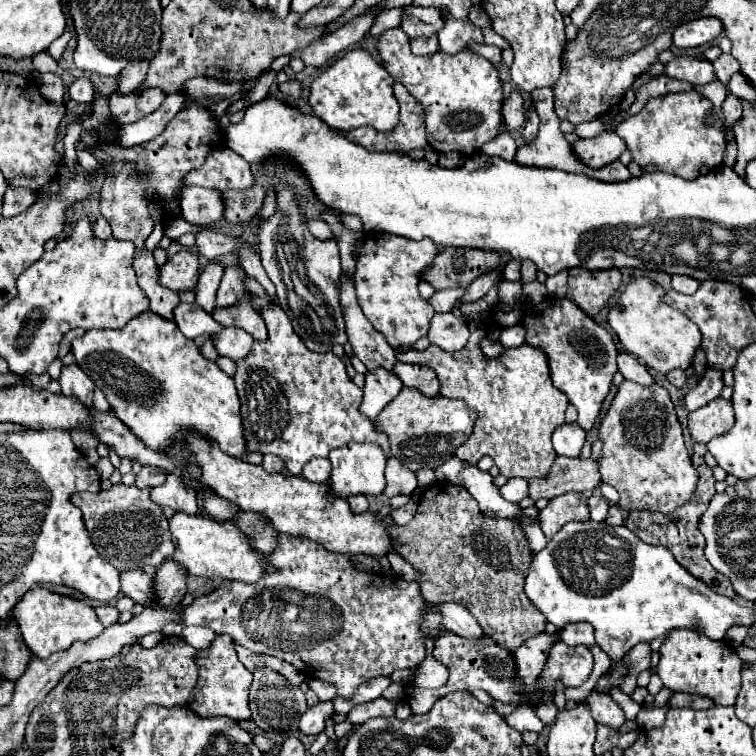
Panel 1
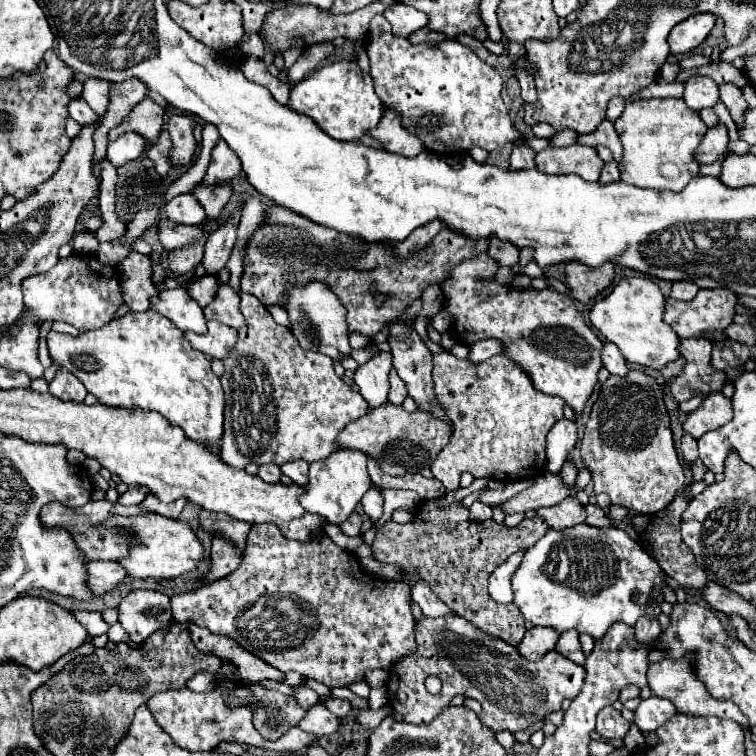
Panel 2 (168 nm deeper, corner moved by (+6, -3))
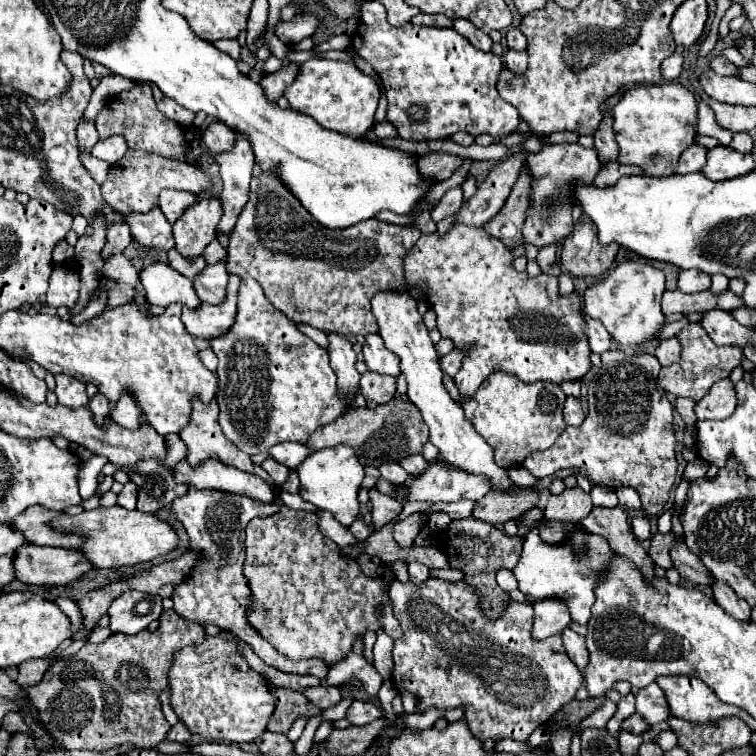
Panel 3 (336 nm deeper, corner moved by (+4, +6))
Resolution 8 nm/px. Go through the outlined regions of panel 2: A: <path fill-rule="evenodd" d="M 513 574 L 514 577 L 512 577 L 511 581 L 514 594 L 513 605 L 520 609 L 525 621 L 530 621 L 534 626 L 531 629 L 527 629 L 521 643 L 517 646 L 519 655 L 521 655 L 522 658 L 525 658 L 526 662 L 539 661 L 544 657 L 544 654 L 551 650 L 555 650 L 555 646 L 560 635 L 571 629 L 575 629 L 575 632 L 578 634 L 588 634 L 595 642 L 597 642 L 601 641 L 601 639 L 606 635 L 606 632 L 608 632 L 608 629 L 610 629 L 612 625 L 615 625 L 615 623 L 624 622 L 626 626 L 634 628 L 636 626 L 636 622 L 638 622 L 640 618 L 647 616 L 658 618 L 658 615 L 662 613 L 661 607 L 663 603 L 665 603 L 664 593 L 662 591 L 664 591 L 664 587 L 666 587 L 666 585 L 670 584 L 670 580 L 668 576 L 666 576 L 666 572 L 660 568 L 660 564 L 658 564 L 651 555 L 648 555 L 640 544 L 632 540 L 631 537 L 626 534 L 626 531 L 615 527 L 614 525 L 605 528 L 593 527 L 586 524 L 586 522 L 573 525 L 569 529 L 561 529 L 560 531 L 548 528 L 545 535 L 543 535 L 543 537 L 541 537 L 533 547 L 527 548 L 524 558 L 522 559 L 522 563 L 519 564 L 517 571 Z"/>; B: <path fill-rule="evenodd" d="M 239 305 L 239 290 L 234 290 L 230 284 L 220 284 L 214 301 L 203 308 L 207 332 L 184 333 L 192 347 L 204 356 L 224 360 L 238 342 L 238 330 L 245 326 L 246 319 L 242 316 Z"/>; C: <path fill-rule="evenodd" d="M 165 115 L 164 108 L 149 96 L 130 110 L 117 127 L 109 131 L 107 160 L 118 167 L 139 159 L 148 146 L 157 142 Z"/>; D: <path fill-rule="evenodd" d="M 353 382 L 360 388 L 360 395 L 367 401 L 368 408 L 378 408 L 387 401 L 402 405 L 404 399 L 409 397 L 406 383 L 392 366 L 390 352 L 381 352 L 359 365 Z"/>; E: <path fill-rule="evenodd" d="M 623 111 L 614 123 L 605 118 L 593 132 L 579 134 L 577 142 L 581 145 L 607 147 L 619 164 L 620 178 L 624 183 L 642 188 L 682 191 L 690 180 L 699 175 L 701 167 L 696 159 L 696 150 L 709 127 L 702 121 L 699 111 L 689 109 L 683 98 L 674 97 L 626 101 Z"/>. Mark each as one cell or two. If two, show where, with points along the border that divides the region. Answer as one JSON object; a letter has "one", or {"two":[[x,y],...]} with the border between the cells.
{"A":{"two":[[534,626],[554,628],[560,634]]},"B":{"two":[[207,322],[218,320],[237,330]]},"C":{"two":[[109,142],[124,132],[135,131],[144,137],[148,145]]},"D":{"two":[[393,368],[388,372],[390,385],[387,394],[388,400]]},"E":{"two":[[614,123],[613,125],[622,148],[622,158],[619,164]]}}

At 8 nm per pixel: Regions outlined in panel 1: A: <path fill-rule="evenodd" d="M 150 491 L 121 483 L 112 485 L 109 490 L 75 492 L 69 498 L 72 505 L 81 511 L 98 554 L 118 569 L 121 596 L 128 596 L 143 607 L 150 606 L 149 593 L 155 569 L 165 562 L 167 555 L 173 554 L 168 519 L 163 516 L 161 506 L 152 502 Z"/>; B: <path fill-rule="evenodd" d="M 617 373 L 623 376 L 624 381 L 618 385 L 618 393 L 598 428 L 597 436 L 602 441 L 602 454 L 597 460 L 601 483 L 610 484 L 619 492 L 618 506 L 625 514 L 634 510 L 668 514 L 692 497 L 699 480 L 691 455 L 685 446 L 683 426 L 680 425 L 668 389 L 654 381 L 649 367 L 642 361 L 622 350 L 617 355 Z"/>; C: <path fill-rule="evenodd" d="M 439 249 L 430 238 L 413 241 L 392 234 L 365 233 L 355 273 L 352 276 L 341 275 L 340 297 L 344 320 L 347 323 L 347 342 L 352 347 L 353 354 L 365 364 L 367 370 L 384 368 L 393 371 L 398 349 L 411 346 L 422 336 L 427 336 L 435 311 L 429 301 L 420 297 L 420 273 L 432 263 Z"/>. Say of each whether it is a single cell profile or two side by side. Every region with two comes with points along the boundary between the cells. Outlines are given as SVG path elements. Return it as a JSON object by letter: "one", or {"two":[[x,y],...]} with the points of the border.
{"A":{"two":[[155,568],[152,565],[146,565],[131,569],[121,569],[119,571]]},"B":{"two":[[624,379],[630,379],[642,385],[650,385],[655,381]]},"C":{"two":[[352,276],[356,298],[363,316],[383,336],[385,341],[397,350]]}}

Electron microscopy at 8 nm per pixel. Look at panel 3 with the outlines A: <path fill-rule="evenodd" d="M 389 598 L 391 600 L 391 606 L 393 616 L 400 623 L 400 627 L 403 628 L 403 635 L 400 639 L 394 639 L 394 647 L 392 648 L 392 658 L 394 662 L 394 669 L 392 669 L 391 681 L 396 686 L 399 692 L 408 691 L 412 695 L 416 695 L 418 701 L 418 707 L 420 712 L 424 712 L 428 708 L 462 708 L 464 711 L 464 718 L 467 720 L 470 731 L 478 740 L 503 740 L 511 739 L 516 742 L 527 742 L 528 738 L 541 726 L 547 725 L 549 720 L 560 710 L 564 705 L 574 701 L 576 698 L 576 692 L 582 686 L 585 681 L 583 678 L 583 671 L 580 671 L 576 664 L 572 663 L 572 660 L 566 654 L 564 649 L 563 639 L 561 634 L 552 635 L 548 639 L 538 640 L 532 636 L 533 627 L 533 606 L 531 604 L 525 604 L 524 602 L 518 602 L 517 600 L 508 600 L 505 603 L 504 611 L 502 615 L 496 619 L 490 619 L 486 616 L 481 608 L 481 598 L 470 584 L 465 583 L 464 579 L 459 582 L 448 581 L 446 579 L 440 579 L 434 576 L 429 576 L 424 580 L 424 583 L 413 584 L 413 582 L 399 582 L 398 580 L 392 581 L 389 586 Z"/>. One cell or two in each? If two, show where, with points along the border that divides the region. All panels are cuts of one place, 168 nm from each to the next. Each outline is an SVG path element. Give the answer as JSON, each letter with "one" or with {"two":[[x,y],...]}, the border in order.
{"A":"one"}

